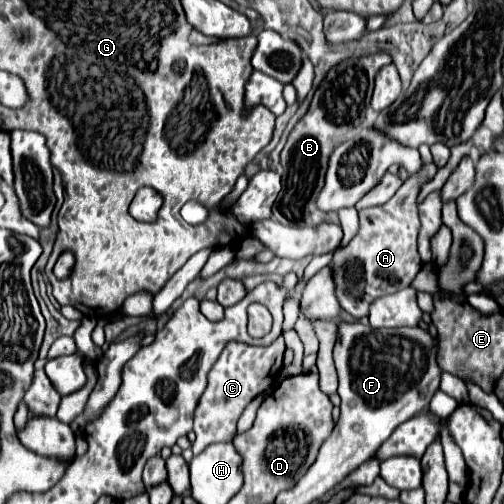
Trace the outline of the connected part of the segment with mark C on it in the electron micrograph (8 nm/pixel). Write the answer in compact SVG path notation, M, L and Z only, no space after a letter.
M278 337L272 345L250 347L246 343L228 343L220 359L208 375L208 387L200 397L200 403L194 413L194 433L196 441L192 443L194 455L204 451L210 443L232 441L236 437L236 423L244 407L262 391L266 391L282 369L284 355L284 337Z

